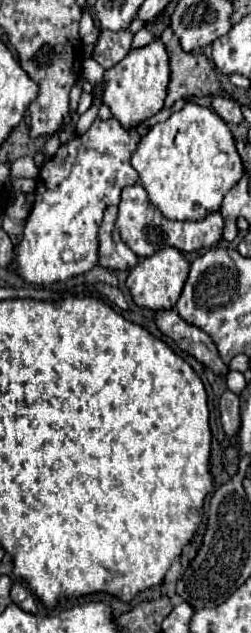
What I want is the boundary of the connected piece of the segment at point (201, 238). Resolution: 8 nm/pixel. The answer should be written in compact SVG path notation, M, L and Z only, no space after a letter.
M129 185L121 193L121 203L119 203L119 217L115 221L115 227L121 233L121 239L139 255L139 257L149 257L157 249L163 249L163 243L169 247L177 247L183 253L197 251L203 247L211 247L221 239L221 229L223 229L223 217L219 213L209 213L203 221L171 221L163 217L163 213L151 205L147 199L147 193L141 185Z

